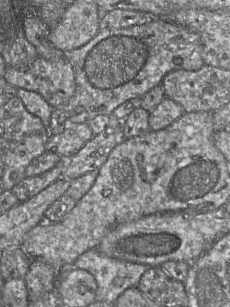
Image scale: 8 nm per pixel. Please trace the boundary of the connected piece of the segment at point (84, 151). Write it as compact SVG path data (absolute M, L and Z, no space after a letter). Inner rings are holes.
M113 118L99 134L68 159L68 166L61 178L73 181L82 175L99 170L111 151L124 140L123 120Z

